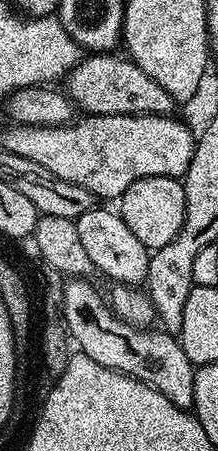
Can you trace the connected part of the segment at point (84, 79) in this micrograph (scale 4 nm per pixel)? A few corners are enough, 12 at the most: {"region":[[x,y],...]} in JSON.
{"region":[[89,53],[63,90],[85,115],[169,115],[139,65]]}

